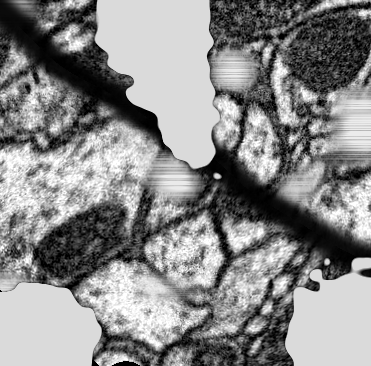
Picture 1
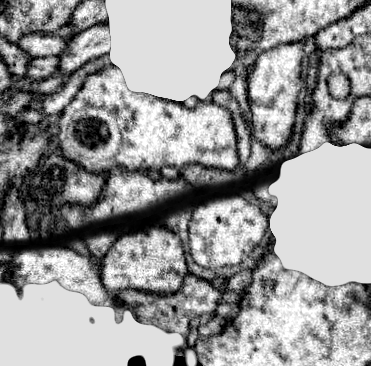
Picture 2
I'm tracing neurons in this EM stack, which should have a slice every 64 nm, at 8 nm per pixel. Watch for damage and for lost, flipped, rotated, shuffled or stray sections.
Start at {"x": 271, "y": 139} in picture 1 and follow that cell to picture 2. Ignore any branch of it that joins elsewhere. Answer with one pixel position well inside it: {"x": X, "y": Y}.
{"x": 274, "y": 86}

